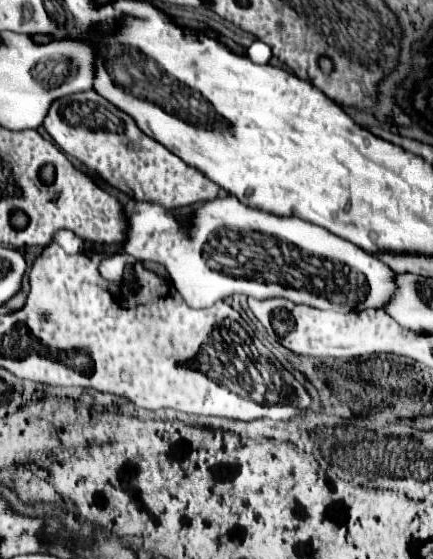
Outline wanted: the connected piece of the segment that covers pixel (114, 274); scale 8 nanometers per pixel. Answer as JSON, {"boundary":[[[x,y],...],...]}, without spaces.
{"boundary":[[[114,254],[114,256],[108,256],[106,260],[102,260],[100,262],[100,266],[98,266],[98,272],[100,272],[100,276],[104,276],[106,280],[110,280],[110,282],[120,282],[122,280],[122,276],[124,276],[124,268],[130,264],[132,260],[128,260],[128,256],[118,256],[118,254]]]}

